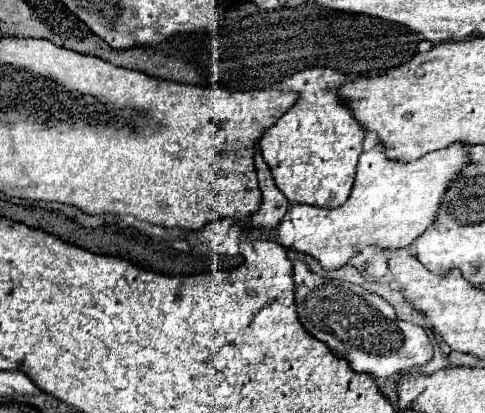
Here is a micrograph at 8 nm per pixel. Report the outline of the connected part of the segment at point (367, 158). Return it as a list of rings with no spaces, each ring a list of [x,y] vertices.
[[[377,143],[371,151],[361,153],[353,191],[343,205],[335,209],[291,205],[277,229],[277,241],[283,247],[313,255],[325,269],[339,269],[353,253],[365,247],[407,247],[433,225],[441,197],[467,165],[469,145],[463,143],[431,151],[409,163],[389,159],[385,145]]]

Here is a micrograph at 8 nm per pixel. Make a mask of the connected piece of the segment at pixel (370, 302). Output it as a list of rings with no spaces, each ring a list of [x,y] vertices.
[[[291,259],[291,263],[295,269],[295,281],[299,281],[297,293],[295,293],[299,321],[315,339],[327,343],[331,351],[335,351],[339,357],[347,359],[355,371],[369,373],[377,379],[391,379],[391,377],[395,379],[401,373],[411,371],[411,369],[419,369],[431,361],[433,345],[431,345],[427,333],[423,331],[423,327],[397,319],[393,307],[385,299],[381,299],[379,295],[375,295],[371,291],[365,291],[361,285],[321,277],[317,273],[313,273],[305,261]]]

